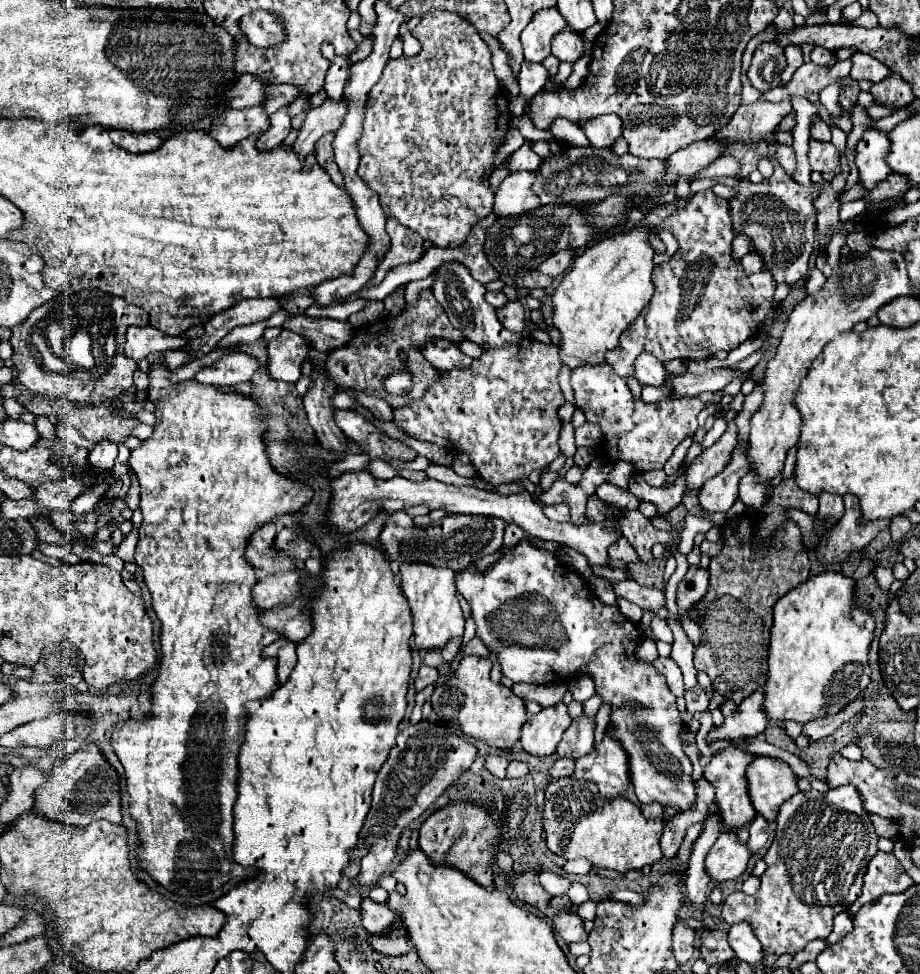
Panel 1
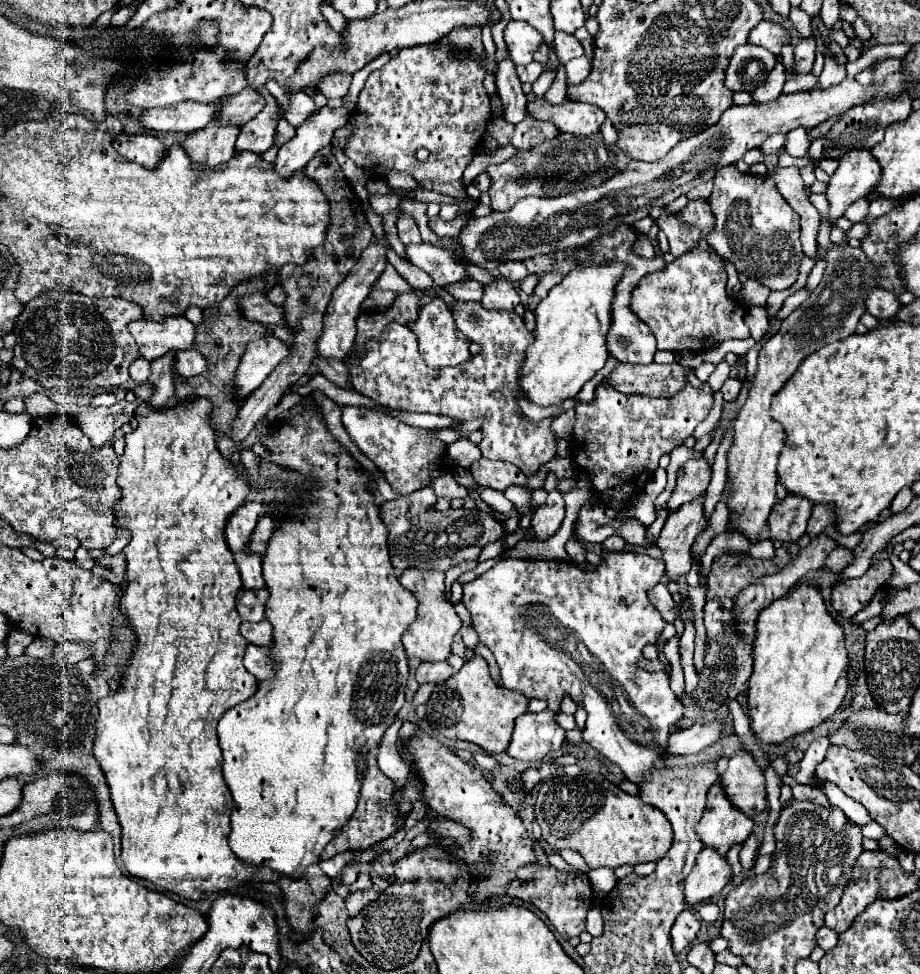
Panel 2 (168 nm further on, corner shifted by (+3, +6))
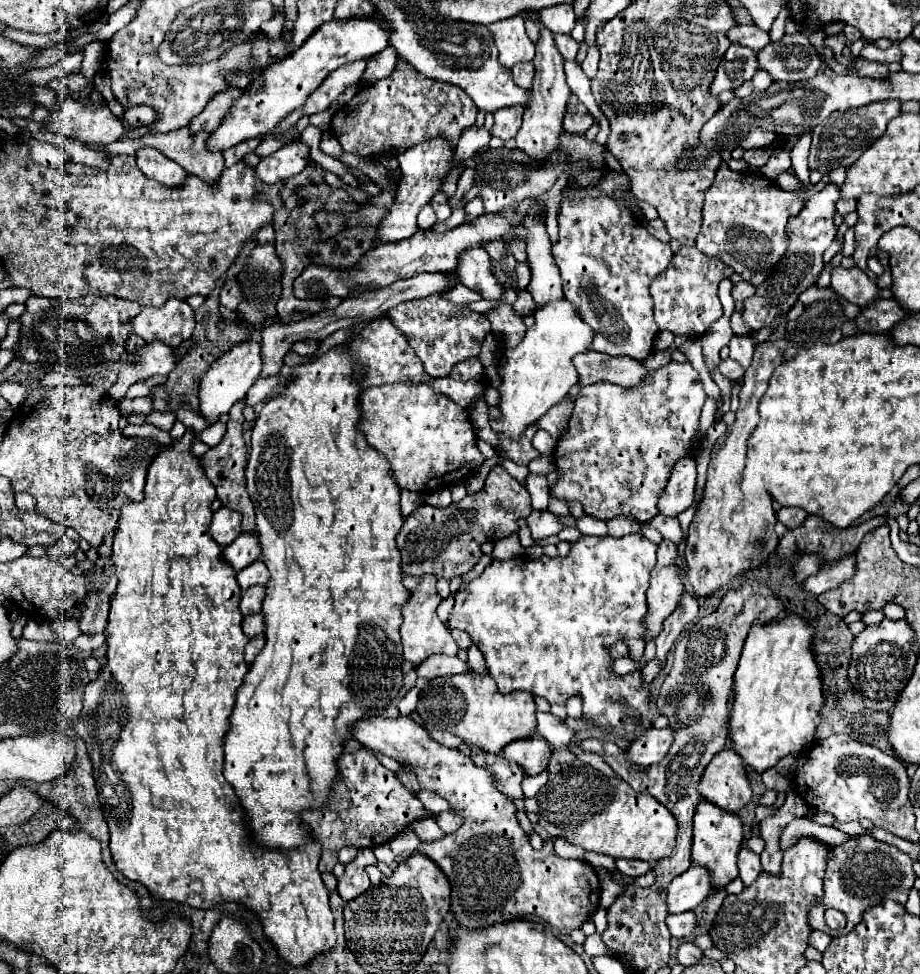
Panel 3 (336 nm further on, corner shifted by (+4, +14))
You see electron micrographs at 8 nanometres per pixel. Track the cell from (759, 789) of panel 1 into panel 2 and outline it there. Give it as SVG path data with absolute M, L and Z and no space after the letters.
M743 749L729 759L727 771L721 775L721 783L729 801L745 815L755 817L765 811L765 775L751 751Z

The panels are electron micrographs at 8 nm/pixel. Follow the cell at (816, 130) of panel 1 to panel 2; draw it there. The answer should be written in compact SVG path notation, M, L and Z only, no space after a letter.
M821 135L821 137L817 137L813 143L811 143L811 147L809 147L809 157L815 161L815 167L817 167L817 163L821 161L821 153L823 153L823 145L825 145L825 137Z

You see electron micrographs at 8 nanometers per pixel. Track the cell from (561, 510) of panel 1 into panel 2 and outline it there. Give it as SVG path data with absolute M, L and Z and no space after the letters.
M553 491L553 493L549 493L545 505L539 507L533 513L533 519L531 519L531 525L533 525L535 533L537 533L537 539L551 537L559 529L563 517L565 517L563 495L559 491Z

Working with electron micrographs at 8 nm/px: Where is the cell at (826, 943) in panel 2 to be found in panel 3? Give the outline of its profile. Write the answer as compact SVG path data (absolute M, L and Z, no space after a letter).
M812 931L810 937L808 937L808 945L810 947L816 947L818 951L824 951L830 943L830 937L826 933L820 933L820 931Z

